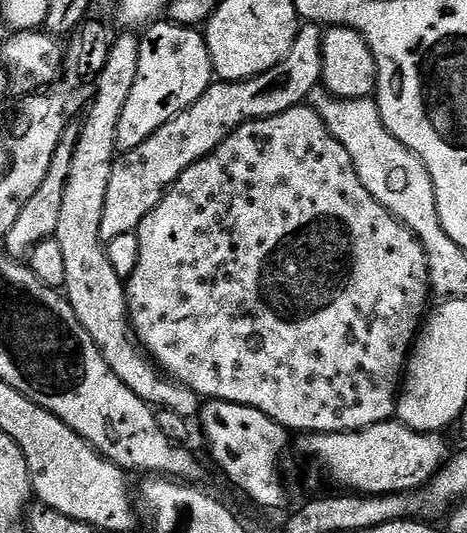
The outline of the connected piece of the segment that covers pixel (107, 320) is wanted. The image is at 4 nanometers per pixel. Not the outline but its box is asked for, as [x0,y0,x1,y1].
[54,33,185,415]

